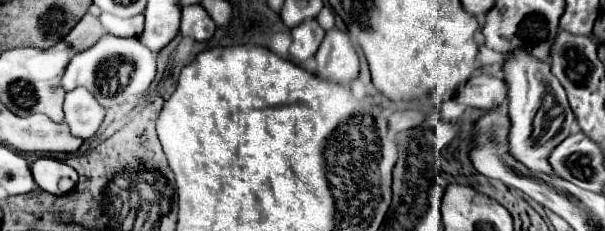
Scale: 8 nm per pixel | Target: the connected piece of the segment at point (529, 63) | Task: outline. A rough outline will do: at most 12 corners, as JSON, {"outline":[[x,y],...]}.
{"outline":[[505,59],[509,153],[555,175],[575,115],[547,61]]}

